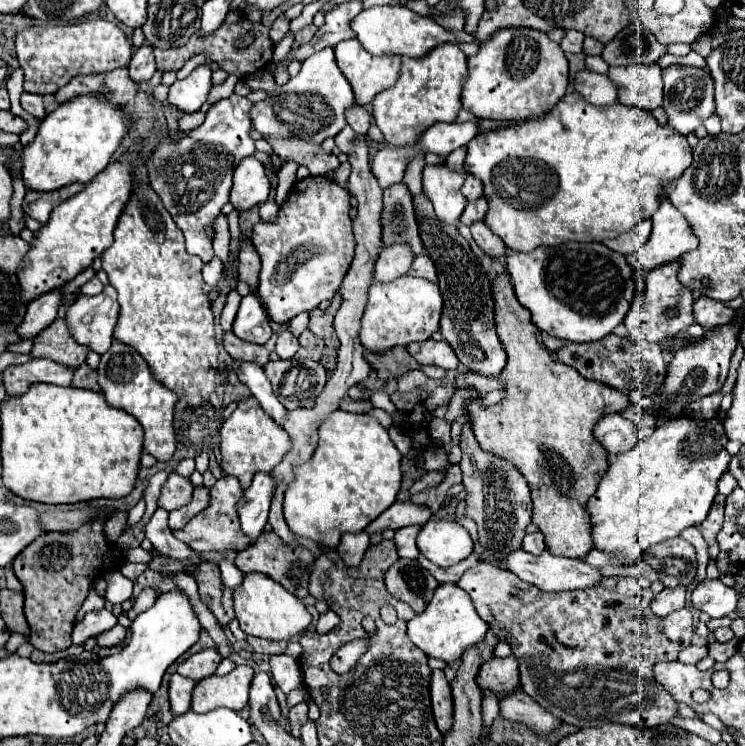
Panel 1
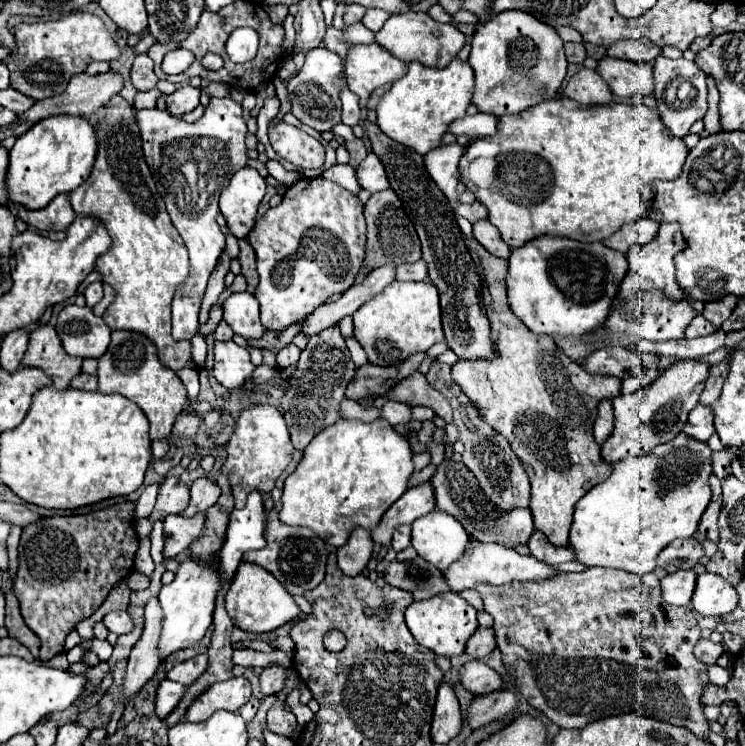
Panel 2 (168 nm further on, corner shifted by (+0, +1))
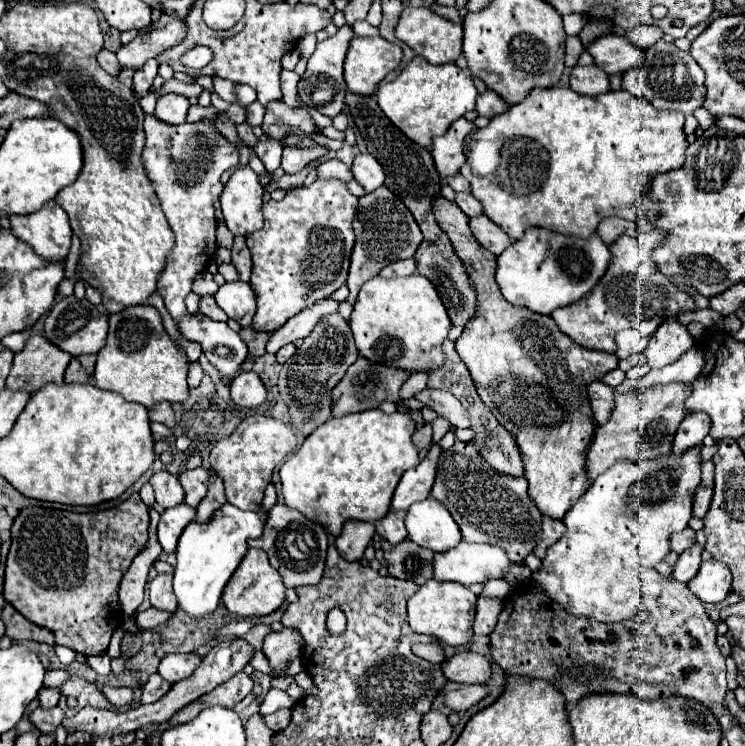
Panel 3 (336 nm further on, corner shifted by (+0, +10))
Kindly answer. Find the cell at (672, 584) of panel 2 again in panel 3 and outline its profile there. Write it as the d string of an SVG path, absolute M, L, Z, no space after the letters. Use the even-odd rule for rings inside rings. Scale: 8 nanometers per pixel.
M694 544L692 548L688 548L684 554L680 554L676 566L674 566L674 580L678 582L688 582L696 576L698 568L700 568L700 554L702 554L702 546L700 544Z

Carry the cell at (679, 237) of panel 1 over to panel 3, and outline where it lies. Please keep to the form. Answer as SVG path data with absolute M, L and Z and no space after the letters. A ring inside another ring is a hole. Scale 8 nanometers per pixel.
M640 232L636 238L620 236L614 244L610 244L610 266L600 278L600 282L576 304L566 308L556 308L550 316L558 324L558 328L568 334L574 342L582 344L590 350L616 352L614 336L624 328L636 328L644 334L650 334L664 322L668 316L676 316L680 312L694 312L696 302L692 294L684 294L678 290L654 264L652 248L664 240L664 232Z

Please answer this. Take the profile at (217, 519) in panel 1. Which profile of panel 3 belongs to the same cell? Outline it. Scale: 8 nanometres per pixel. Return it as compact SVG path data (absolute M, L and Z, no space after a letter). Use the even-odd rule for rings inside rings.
M180 504L174 508L168 508L162 512L160 522L158 522L158 542L164 548L164 552L176 552L178 538L182 530L194 520L196 510L190 508L188 504Z

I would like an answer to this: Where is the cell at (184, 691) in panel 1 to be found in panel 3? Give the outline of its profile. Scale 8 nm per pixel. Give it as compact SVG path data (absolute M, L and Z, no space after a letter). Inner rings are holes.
M152 674L152 676L148 678L148 682L144 684L144 688L142 688L142 698L140 698L140 702L142 702L142 704L152 704L152 702L160 700L168 690L170 690L170 684L164 682L164 678L160 678L158 674Z

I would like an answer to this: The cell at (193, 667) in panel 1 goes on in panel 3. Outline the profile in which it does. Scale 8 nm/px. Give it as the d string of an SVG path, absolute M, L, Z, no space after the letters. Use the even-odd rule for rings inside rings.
M168 654L160 666L158 666L158 674L170 682L170 684L176 684L184 678L188 678L200 664L200 656L198 654Z

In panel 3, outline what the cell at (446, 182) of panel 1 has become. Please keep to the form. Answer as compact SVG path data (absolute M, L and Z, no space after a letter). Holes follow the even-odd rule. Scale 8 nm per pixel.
M460 118L448 128L448 132L444 136L434 138L432 158L434 158L436 170L440 172L440 176L458 174L460 166L466 162L462 142L472 130L476 130L476 124L466 118Z

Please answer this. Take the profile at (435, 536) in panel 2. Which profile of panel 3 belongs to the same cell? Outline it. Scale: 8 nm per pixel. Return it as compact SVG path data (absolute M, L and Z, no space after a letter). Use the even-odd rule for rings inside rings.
M432 496L412 504L404 520L408 538L432 552L450 550L462 540L458 524L452 520L450 512Z

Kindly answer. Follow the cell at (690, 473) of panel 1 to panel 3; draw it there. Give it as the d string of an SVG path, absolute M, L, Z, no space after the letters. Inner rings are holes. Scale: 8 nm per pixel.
M700 446L686 450L682 458L646 460L640 464L616 462L608 472L600 474L594 484L580 496L580 500L566 512L566 534L548 548L542 566L532 574L532 586L544 588L554 602L558 602L570 616L586 616L598 622L622 622L638 614L642 602L642 588L638 570L642 566L654 568L670 552L670 536L682 532L692 516L692 496L700 484ZM634 506L640 510L634 514Z

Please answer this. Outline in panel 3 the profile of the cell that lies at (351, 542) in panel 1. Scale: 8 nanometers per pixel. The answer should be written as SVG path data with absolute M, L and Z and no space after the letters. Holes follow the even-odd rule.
M348 520L342 528L342 534L336 538L338 554L344 560L362 560L364 550L368 542L374 536L374 524L360 522L360 520Z

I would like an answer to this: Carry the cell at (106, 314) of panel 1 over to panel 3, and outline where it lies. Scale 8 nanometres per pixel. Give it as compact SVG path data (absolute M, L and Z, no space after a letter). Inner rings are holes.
M76 296L60 298L60 302L54 304L50 310L46 322L44 322L44 338L58 346L60 350L68 352L70 356L82 356L82 354L96 354L106 344L108 334L108 318L96 310L94 304L90 304L86 298L78 300Z

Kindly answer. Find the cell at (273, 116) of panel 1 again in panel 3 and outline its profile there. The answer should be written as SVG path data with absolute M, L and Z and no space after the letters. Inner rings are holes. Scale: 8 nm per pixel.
M346 24L342 28L338 28L338 32L322 42L318 42L314 54L308 60L308 68L304 72L304 76L300 78L298 84L298 94L302 98L302 102L314 110L318 110L324 116L338 116L344 108L344 92L346 92L346 84L344 84L344 76L342 76L342 64L350 46L350 40L354 38L354 30Z

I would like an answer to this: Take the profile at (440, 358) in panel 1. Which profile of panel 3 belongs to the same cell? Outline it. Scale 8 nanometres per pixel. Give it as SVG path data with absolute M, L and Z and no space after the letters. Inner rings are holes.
M358 358L348 368L346 376L332 390L332 418L346 416L346 414L352 414L352 412L364 412L364 410L378 408L378 404L384 402L384 400L398 402L400 400L400 396L398 396L400 386L408 380L408 376L410 376L410 372L388 368L388 366L378 366L378 364L368 362L366 358Z

